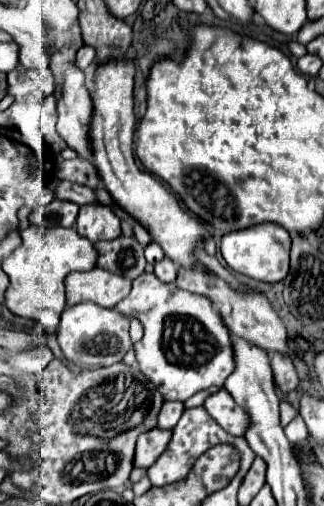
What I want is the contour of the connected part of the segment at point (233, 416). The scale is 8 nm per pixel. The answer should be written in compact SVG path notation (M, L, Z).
M221 389L219 393L211 395L205 403L205 409L209 411L209 415L231 435L239 435L243 437L247 427L249 427L249 419L247 413L241 411L241 407L233 401L233 397Z

